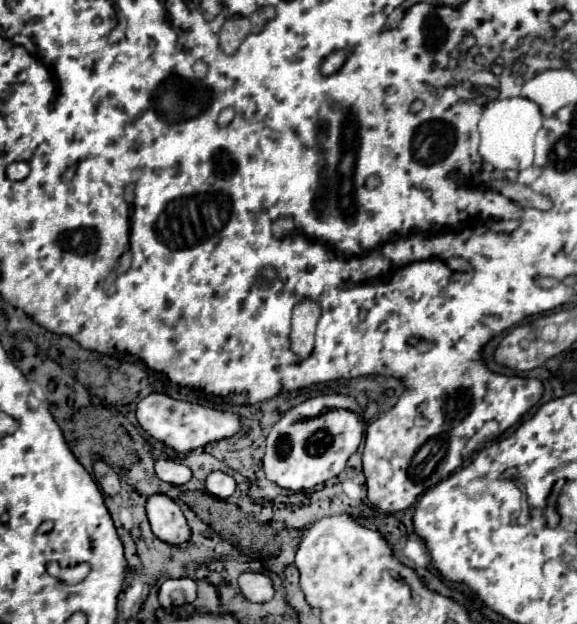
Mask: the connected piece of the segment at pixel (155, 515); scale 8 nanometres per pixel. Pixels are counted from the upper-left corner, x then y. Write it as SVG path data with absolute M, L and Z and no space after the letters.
M164 494L150 496L146 502L148 510L148 520L152 526L154 536L158 536L166 544L174 544L178 548L188 548L190 546L190 536L192 530L180 510L180 506L170 500Z

